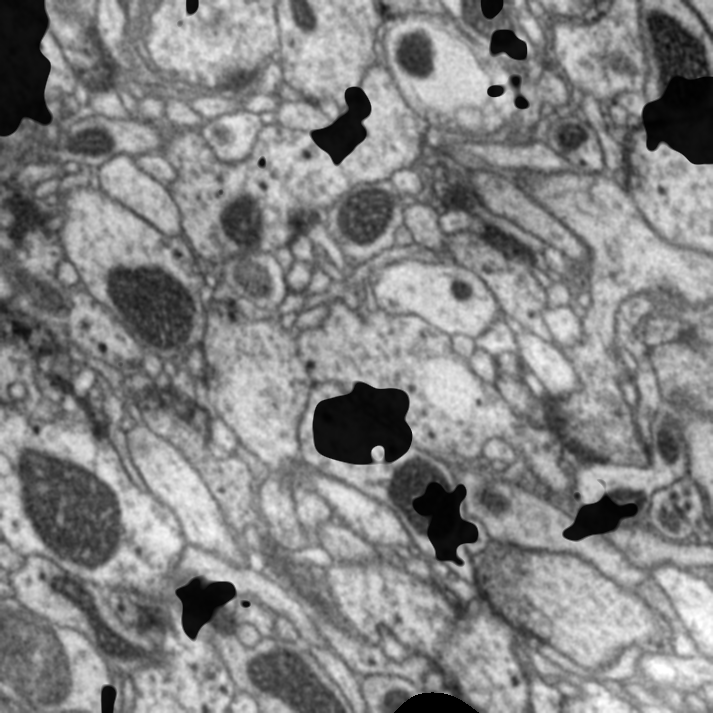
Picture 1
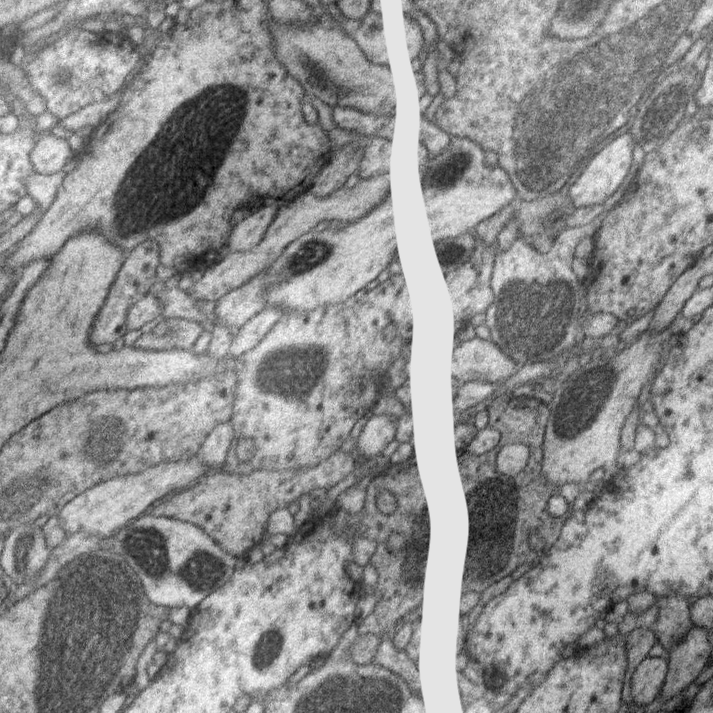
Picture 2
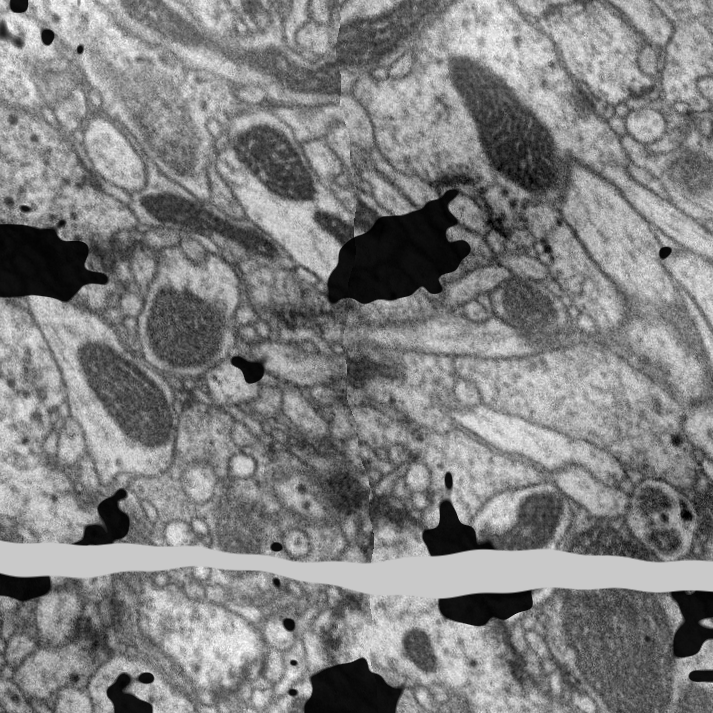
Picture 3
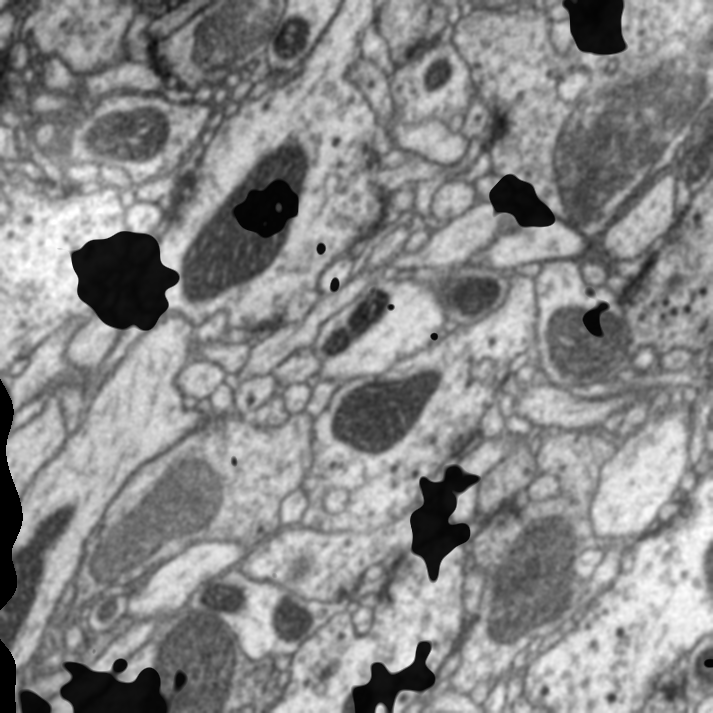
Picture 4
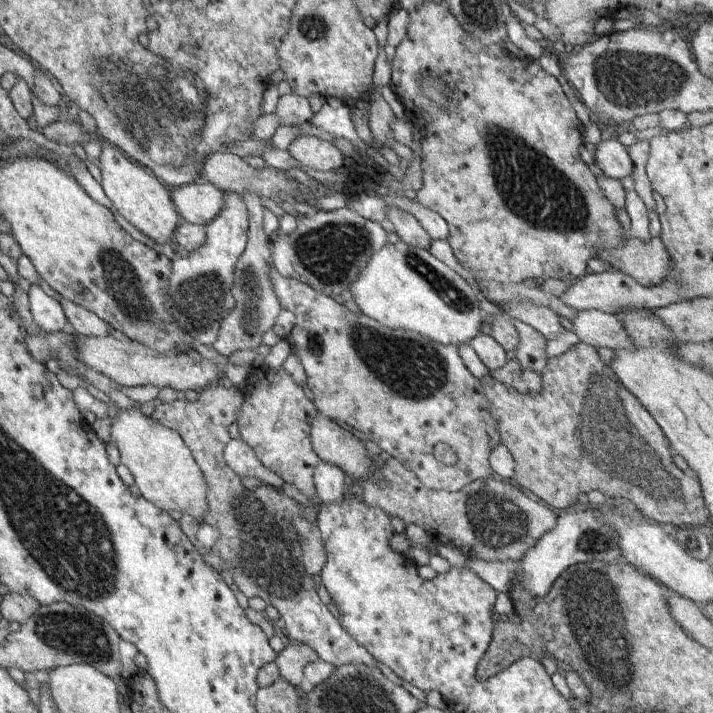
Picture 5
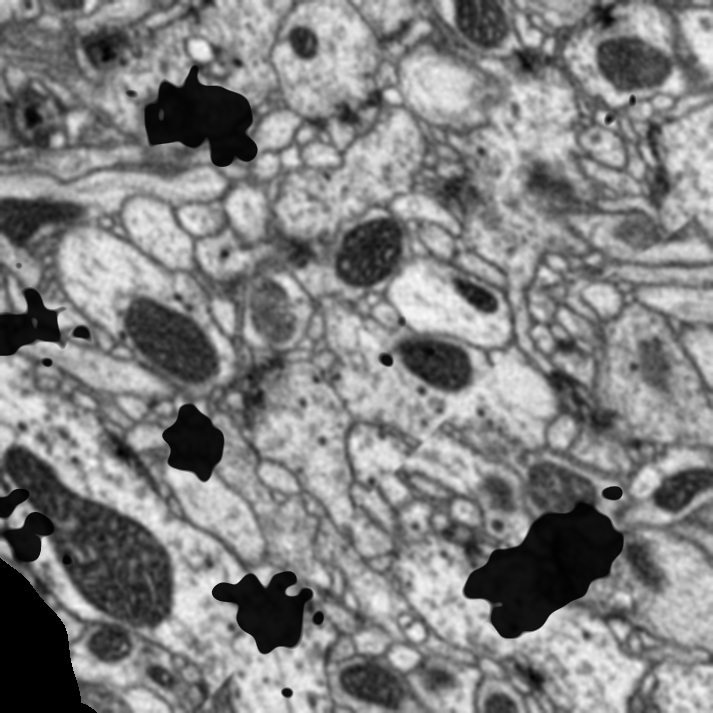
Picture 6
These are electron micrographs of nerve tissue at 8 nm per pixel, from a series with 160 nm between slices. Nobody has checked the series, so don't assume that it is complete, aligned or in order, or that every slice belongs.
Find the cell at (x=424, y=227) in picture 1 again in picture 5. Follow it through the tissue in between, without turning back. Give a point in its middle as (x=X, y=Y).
(x=410, y=231)

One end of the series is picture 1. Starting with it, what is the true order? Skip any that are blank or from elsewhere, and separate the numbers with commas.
1, 6, 5, 4, 2, 3

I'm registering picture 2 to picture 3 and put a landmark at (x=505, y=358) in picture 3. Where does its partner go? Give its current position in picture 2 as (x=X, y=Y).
(x=192, y=388)

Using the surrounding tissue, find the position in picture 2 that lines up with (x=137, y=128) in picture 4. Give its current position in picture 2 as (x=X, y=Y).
(x=56, y=70)

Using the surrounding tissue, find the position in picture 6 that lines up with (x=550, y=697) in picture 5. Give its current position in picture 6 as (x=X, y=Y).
(x=618, y=662)

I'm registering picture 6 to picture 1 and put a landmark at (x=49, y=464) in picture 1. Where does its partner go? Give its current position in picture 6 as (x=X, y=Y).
(x=104, y=524)

